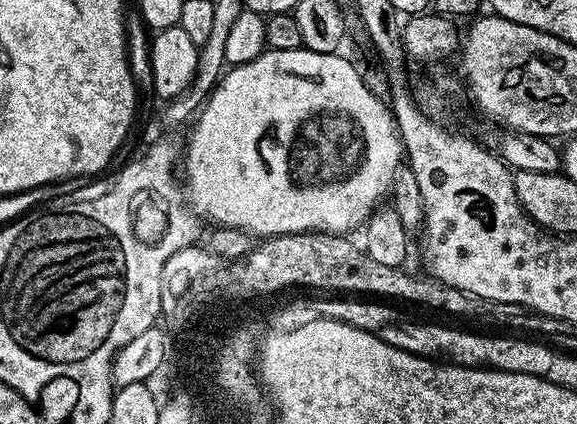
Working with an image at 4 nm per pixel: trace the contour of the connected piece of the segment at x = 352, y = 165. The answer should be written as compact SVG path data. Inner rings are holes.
M309 49L294 50L293 52L277 52L276 50L264 50L261 56L257 56L257 60L249 60L249 64L241 64L240 66L232 66L224 73L223 77L219 79L218 84L215 86L215 91L207 97L204 102L202 110L199 111L197 117L194 119L193 125L190 127L191 139L185 142L185 157L181 162L181 170L187 173L187 182L185 181L185 197L192 210L199 215L200 219L206 220L207 218L219 228L226 228L228 230L241 230L245 234L252 236L274 236L276 234L305 234L314 232L316 234L342 234L344 236L350 235L350 230L355 230L364 225L368 218L376 211L377 207L390 195L392 183L395 181L395 174L398 172L401 163L405 158L405 151L403 148L403 140L399 136L399 127L395 124L395 116L391 113L388 103L383 102L374 94L373 91L367 87L365 79L359 75L359 70L347 58L342 58L342 53L336 52L333 54L322 54L321 52L313 52Z

